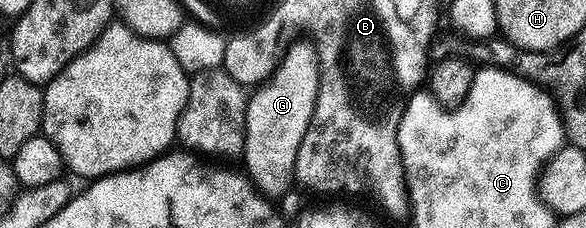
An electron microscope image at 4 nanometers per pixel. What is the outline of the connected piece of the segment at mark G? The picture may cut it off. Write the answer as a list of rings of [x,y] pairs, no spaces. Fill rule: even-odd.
[[[304,40],[293,41],[284,50],[275,71],[248,99],[243,168],[257,189],[266,195],[281,195],[293,188],[298,147],[302,147],[302,139],[312,126],[312,116],[316,110],[320,90],[320,52],[311,40]]]

